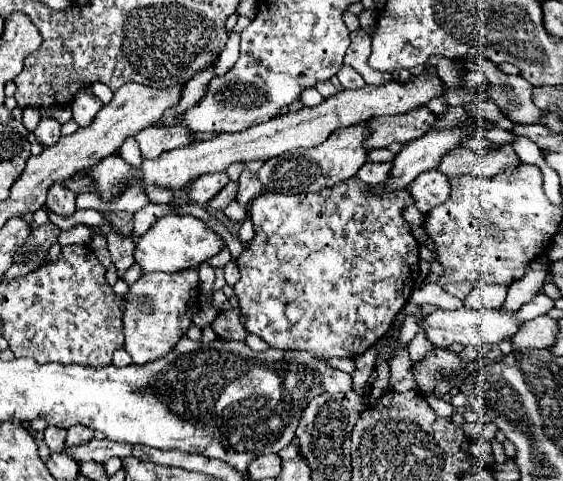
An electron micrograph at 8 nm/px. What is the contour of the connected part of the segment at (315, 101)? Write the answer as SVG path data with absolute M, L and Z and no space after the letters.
M306 89L306 91L302 93L300 101L302 101L304 107L316 107L316 105L320 105L320 103L324 101L324 97L322 97L316 89Z

